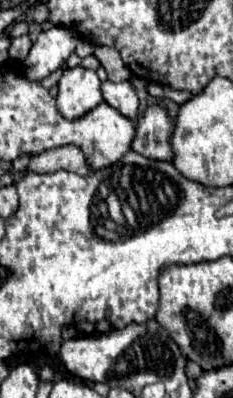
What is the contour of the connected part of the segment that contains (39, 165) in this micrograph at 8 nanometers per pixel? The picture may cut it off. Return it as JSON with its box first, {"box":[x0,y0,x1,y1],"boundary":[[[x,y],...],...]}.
{"box":[29,144,91,176],"boundary":[[[73,144],[45,150],[37,156],[31,156],[31,162],[29,162],[29,170],[35,170],[35,172],[41,172],[41,174],[57,172],[61,168],[67,170],[67,172],[79,174],[79,176],[87,176],[91,172],[83,150],[73,146]]]}

